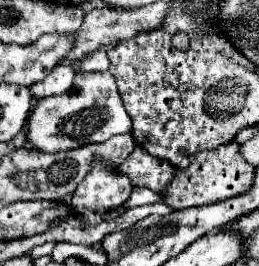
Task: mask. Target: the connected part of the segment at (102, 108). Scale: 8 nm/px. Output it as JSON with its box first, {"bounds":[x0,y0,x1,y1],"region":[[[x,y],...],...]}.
{"bounds":[27,71,131,153],"region":[[[79,71],[73,85],[63,95],[43,97],[35,103],[27,123],[27,143],[33,151],[57,153],[77,149],[89,143],[107,141],[113,135],[131,133],[131,119],[123,107],[117,83],[109,71],[83,73]]]}

